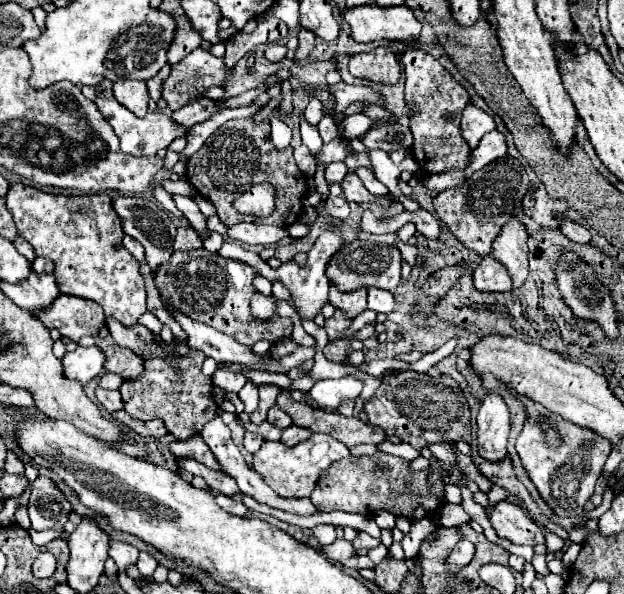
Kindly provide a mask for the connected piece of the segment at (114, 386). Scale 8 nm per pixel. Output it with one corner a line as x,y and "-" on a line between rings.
106,372
106,374
102,374
102,378
100,378
100,386
106,388
106,390
118,390
120,384
122,384
122,378
116,376
116,374
112,374
112,372

